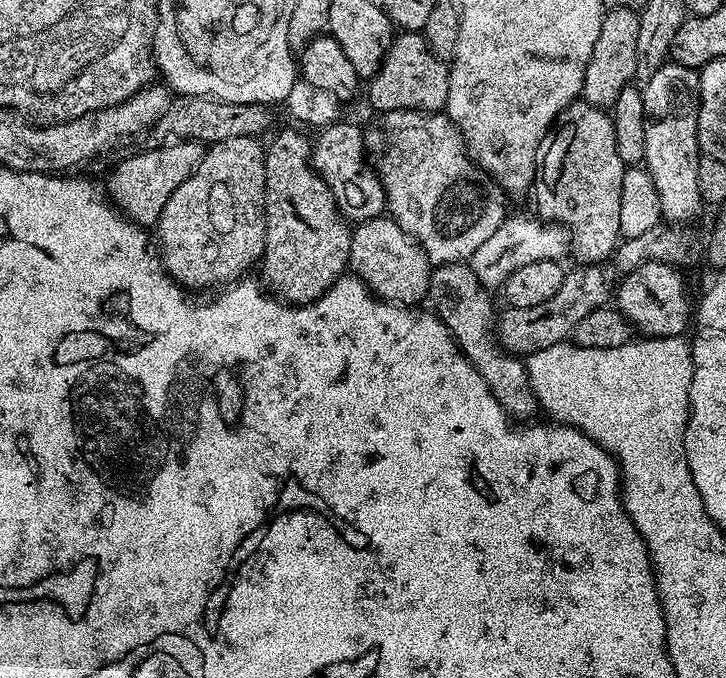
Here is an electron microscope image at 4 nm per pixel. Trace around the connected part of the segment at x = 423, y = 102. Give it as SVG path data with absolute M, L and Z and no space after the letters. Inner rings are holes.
M401 31L389 46L380 69L367 81L368 100L376 107L377 113L390 110L439 113L448 102L448 69L449 65L431 52L420 32Z

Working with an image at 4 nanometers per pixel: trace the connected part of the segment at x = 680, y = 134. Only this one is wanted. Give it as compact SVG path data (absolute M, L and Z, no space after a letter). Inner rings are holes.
M671 62L663 64L649 80L643 81L644 113L646 114L646 154L643 167L648 169L650 178L658 190L660 215L668 222L688 222L702 208L698 190L698 162L702 155L698 134L698 110L700 109L700 74L697 69L687 68Z

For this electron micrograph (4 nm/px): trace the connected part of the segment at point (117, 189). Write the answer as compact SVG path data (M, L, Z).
M183 140L165 148L145 147L144 152L128 156L108 176L106 195L127 219L141 226L155 225L162 214L162 206L170 202L170 194L194 174L198 162L202 162L206 148L195 140Z

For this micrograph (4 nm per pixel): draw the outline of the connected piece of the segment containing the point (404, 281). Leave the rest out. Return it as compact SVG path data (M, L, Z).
M387 214L361 220L352 228L348 262L351 271L367 284L368 291L382 300L416 306L427 297L434 265L416 239Z

